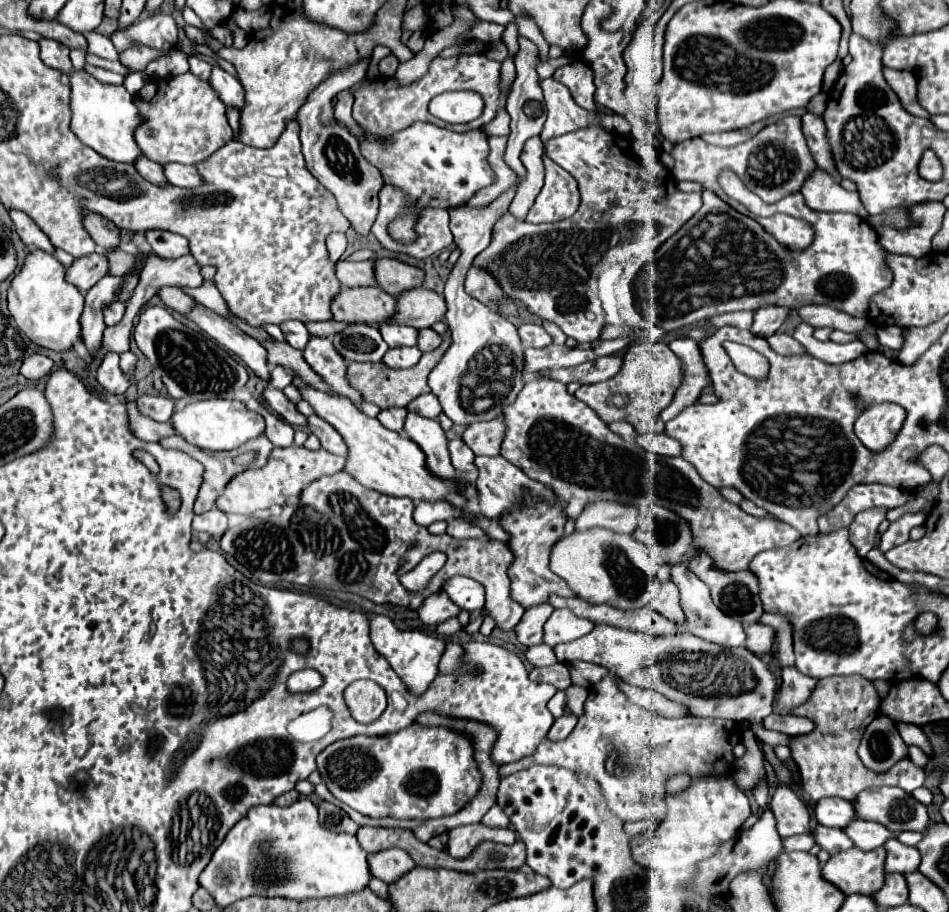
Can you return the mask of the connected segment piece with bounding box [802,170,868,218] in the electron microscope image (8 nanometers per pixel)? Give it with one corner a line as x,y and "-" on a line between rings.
816,170
802,186
802,196
812,210
822,212
848,212
860,218
868,218
866,208
860,202
858,192
844,190
830,174

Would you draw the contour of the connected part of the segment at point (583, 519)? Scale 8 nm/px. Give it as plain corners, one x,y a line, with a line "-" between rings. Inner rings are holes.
596,500
584,506
576,520
576,530
588,530
590,526
604,524
610,530
632,534
638,524
638,508
612,500

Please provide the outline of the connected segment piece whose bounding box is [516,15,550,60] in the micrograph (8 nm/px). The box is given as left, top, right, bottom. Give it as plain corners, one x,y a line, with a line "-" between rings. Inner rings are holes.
522,15
519,18
517,18
516,22
518,25
519,35
524,36
529,40
532,40
532,42
534,42
540,50
541,59
548,60
548,52
550,45
542,36
538,26
536,26
536,23
526,15

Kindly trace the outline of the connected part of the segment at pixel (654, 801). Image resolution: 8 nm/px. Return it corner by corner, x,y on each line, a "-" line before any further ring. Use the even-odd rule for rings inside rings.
610,674
596,682
590,688
590,694
584,702
584,714
578,718
576,728
570,732
566,740
560,742
550,742
544,740
536,748
532,756
524,756
518,762
504,764
500,768
500,776
514,774
522,768
530,768
534,764
558,764
566,766
568,770
574,770
576,774
586,774
592,776
606,800
610,810
620,816
624,822
634,822
634,820
664,820
666,816
666,780
670,780
676,774
688,774
688,776
726,776
732,772
734,764
734,754
732,748
738,744
740,736
740,726
738,722
732,720
720,720
720,718
664,718
656,712
650,712
642,706
634,706
626,700
624,692
618,688
616,678

